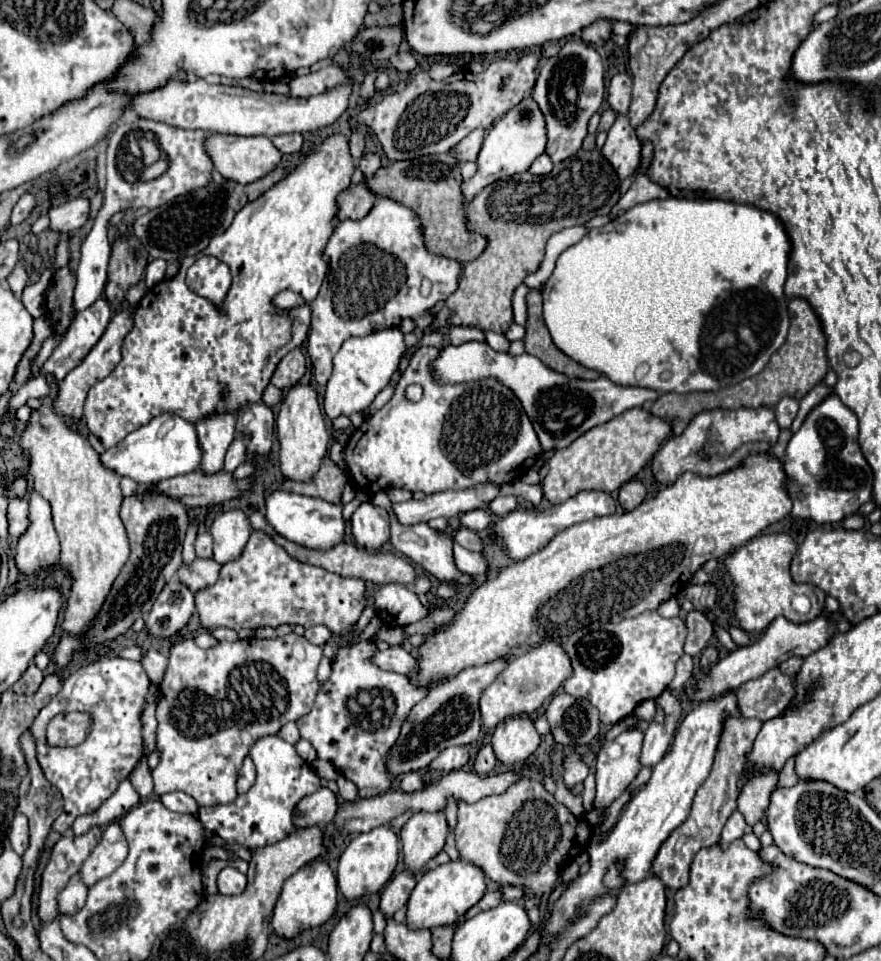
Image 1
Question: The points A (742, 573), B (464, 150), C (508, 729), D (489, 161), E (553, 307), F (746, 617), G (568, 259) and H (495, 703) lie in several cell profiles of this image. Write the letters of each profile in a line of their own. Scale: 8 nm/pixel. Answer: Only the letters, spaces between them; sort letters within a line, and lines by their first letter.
A F
B
C
D
E G
H

